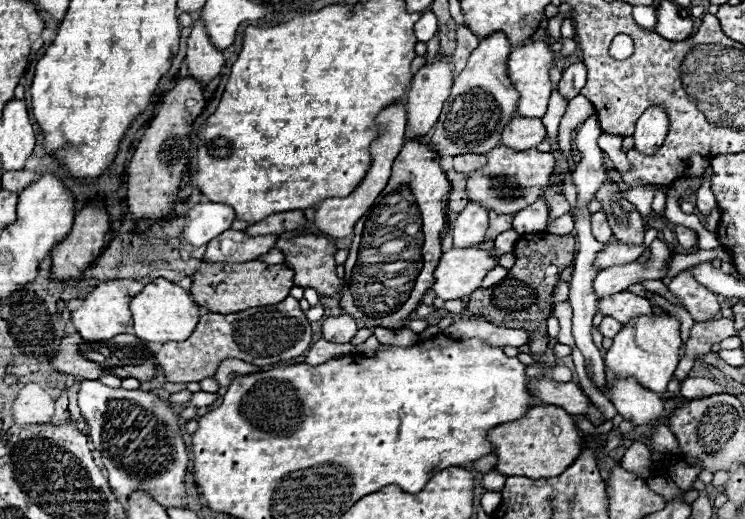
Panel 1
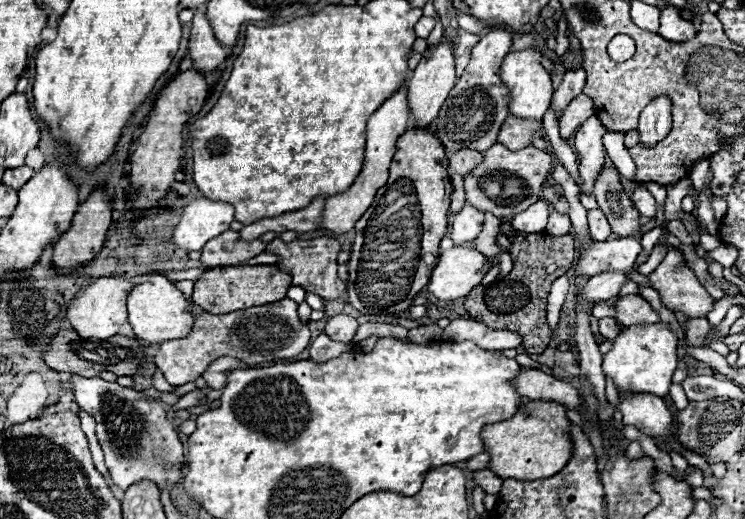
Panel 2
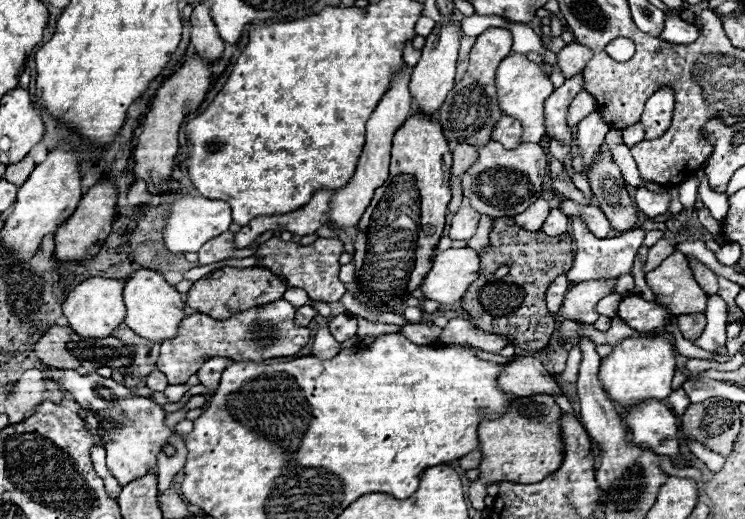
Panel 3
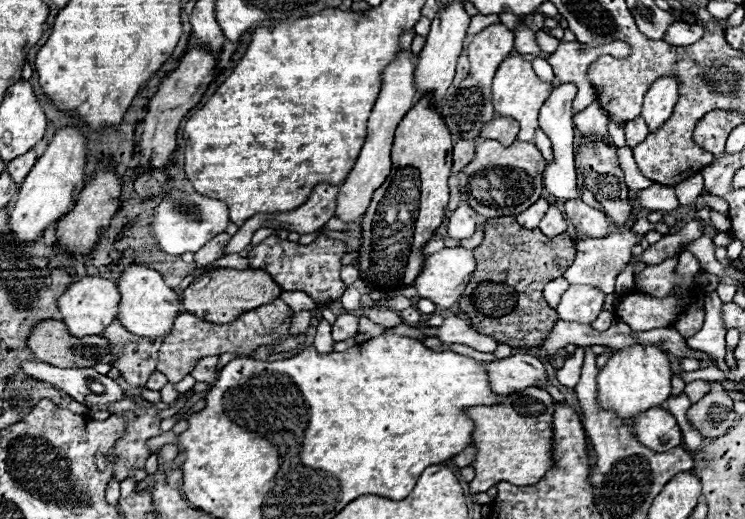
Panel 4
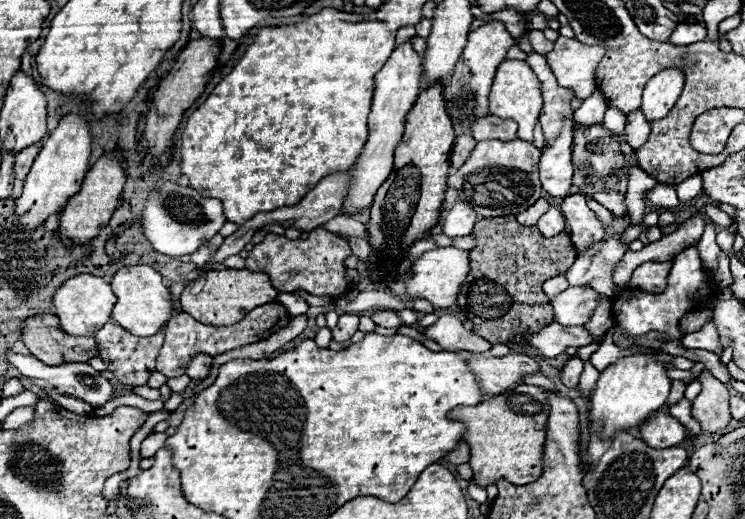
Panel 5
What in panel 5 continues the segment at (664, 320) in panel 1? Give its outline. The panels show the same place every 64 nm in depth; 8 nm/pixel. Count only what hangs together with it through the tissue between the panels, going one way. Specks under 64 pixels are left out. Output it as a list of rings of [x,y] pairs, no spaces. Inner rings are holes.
[[[632,354],[618,358],[600,372],[596,388],[590,398],[590,420],[604,420],[602,436],[612,436],[618,430],[638,428],[650,412],[660,410],[670,394],[670,378],[666,376],[666,364],[658,354]]]

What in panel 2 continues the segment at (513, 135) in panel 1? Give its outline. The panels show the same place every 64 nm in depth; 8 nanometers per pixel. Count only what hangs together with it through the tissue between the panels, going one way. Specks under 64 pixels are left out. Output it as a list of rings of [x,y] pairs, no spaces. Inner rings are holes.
[[[510,116],[510,118],[506,118],[504,126],[500,128],[498,142],[504,144],[504,146],[508,146],[510,150],[522,150],[526,146],[532,146],[534,134],[538,130],[542,130],[542,124],[540,122]]]

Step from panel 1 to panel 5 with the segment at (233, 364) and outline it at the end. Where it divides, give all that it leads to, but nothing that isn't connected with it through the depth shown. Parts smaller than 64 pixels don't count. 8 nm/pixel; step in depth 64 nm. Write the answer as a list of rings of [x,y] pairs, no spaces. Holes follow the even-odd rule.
[[[200,354],[200,356],[194,356],[194,358],[192,358],[192,362],[188,364],[186,374],[188,374],[192,380],[196,380],[196,378],[202,380],[202,378],[208,378],[210,366],[212,366],[212,356]]]

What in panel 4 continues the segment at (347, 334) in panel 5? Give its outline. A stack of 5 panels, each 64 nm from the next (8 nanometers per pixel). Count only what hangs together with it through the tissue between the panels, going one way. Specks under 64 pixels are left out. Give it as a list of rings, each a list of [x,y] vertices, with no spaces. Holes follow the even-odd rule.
[[[340,314],[332,324],[332,336],[336,342],[354,338],[356,330],[358,330],[358,316],[354,314]]]

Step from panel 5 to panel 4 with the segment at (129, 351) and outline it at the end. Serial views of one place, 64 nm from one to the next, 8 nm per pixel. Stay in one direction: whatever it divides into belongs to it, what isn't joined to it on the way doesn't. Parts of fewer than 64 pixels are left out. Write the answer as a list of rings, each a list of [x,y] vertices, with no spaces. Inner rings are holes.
[[[112,322],[102,336],[110,340],[110,352],[120,356],[114,362],[114,368],[120,370],[120,376],[132,386],[144,386],[148,376],[156,370],[162,340],[136,336],[120,322]]]

